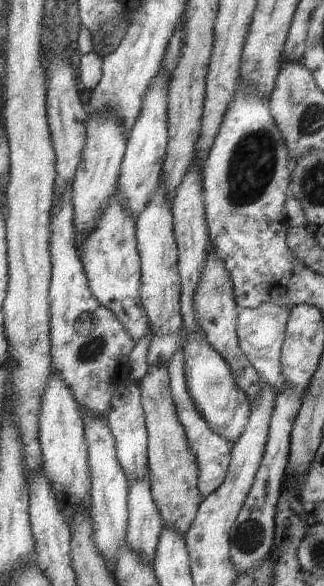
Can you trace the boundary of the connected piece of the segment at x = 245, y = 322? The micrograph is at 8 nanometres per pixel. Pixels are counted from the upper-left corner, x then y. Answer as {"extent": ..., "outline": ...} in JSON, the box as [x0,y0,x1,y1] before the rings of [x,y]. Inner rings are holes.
{"extent":[237,302,292,394],"outline":[[[266,302],[258,308],[239,311],[237,334],[241,349],[253,362],[254,368],[261,374],[261,379],[270,384],[276,394],[286,386],[286,376],[282,370],[282,347],[285,344],[292,309],[292,306],[282,306],[278,302]]]}

